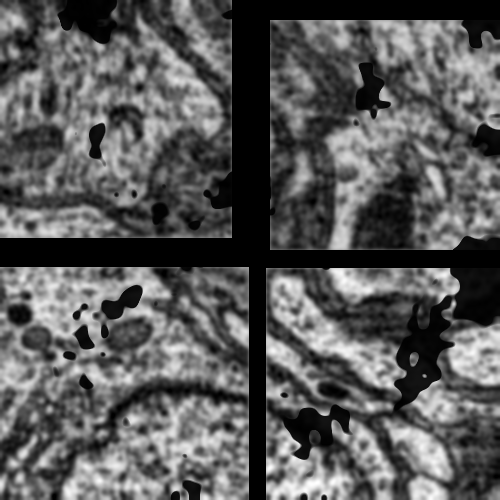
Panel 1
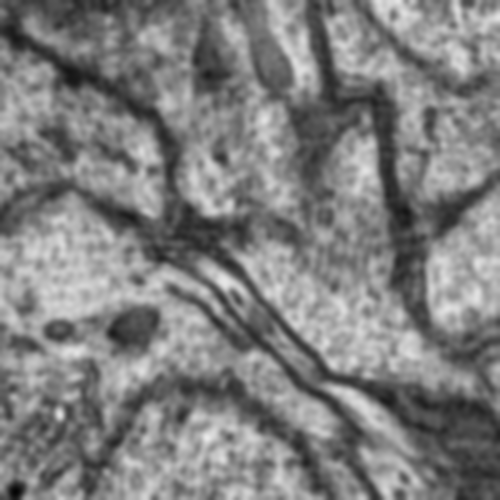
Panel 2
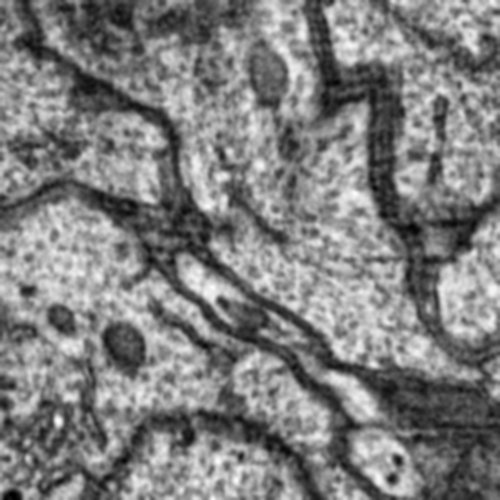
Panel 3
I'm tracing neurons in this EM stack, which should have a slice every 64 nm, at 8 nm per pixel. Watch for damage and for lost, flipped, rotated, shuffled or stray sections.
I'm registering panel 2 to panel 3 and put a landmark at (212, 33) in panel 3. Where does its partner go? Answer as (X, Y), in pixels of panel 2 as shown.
(214, 23)

